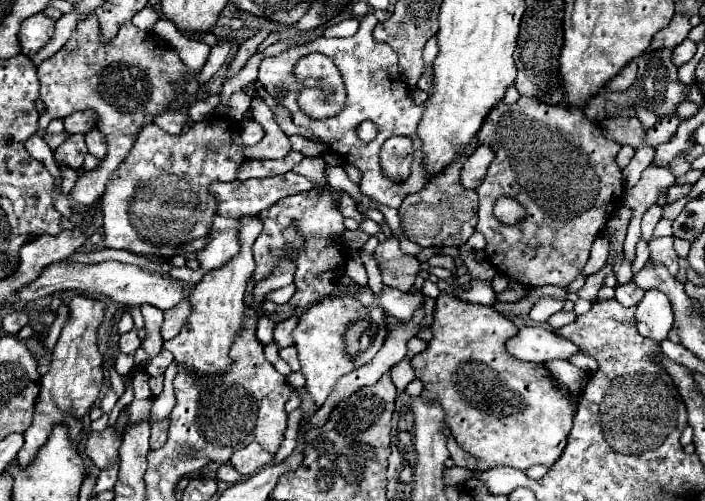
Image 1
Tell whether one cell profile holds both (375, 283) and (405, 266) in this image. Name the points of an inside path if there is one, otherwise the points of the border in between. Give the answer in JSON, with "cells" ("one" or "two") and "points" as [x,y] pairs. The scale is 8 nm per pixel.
{"cells":"two","points":[[374,254],[375,259],[377,260],[377,265],[379,265],[379,269],[381,269],[381,277],[383,277],[384,286]]}

